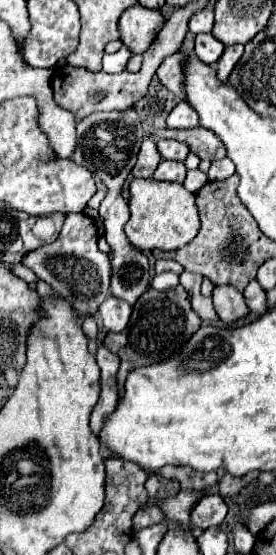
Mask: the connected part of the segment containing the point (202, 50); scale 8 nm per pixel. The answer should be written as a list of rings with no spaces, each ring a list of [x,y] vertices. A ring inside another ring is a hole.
[[[197,34],[195,36],[193,52],[201,62],[215,64],[219,60],[219,56],[223,54],[223,50],[225,50],[225,46],[217,38],[213,38],[213,34]]]

